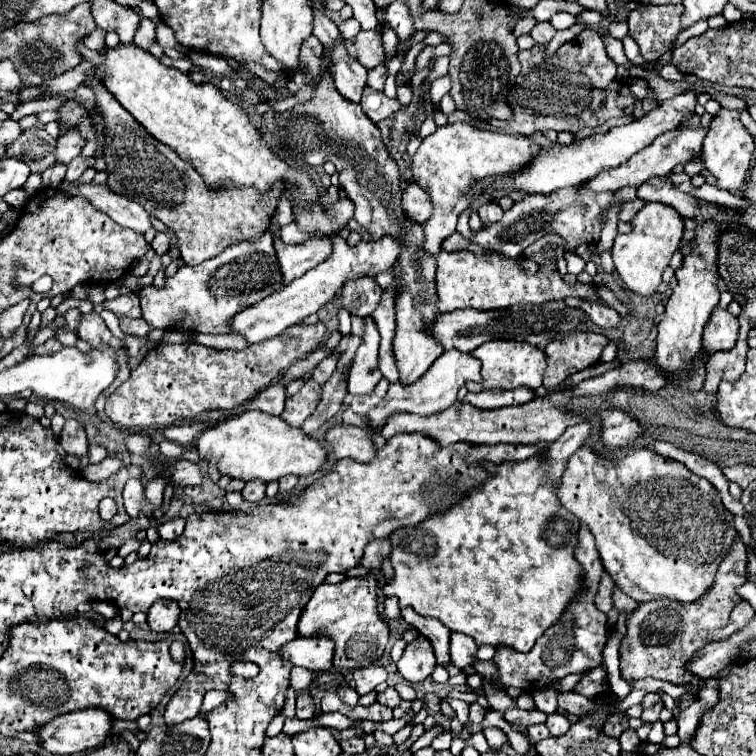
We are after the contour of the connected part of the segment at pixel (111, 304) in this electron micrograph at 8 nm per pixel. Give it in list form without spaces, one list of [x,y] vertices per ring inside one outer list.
[[[128,293],[120,295],[116,299],[104,301],[104,308],[112,311],[117,316],[124,315],[133,319],[142,319],[142,307],[140,307],[140,295]]]

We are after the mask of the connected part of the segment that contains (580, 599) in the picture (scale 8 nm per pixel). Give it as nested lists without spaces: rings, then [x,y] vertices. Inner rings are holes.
[[[582,525],[578,531],[578,547],[574,551],[574,557],[578,559],[578,563],[584,569],[584,579],[582,579],[584,587],[578,591],[576,599],[566,607],[566,611],[556,621],[556,625],[550,627],[548,631],[544,631],[544,635],[536,641],[536,645],[528,653],[520,653],[520,651],[514,651],[512,647],[504,647],[504,645],[496,647],[494,661],[500,669],[500,675],[498,675],[500,685],[518,687],[524,693],[536,693],[538,689],[544,689],[544,687],[560,681],[566,675],[584,673],[592,667],[602,665],[602,659],[604,659],[602,653],[604,653],[610,629],[608,629],[606,613],[602,613],[594,605],[594,599],[598,593],[600,577],[604,573],[604,565],[594,547],[594,535],[590,533],[588,525]]]

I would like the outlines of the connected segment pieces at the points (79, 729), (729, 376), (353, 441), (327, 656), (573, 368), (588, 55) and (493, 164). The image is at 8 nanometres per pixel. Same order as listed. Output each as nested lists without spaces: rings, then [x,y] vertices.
[[[88,707],[84,711],[60,715],[52,719],[52,723],[44,723],[44,727],[38,729],[38,737],[50,753],[74,755],[100,747],[112,725],[114,717],[108,711]]]
[[[738,315],[740,321],[740,337],[732,351],[724,351],[720,355],[712,355],[706,361],[706,383],[704,393],[716,395],[720,381],[736,381],[744,373],[746,367],[746,351],[748,351],[748,319]]]
[[[334,423],[326,435],[324,435],[328,447],[334,451],[336,459],[350,457],[358,463],[368,463],[374,459],[376,451],[372,447],[372,439],[364,429],[358,429],[354,425]]]
[[[322,635],[318,637],[296,637],[294,641],[280,647],[280,657],[292,665],[310,669],[312,673],[328,671],[332,667],[334,643]]]
[[[572,333],[560,341],[552,341],[546,345],[548,355],[548,371],[544,377],[544,387],[558,387],[566,377],[592,367],[598,363],[606,337],[600,333]]]
[[[586,27],[580,37],[580,55],[578,65],[580,71],[592,81],[594,87],[608,87],[616,79],[616,63],[606,53],[606,45],[596,29]]]
[[[462,121],[438,127],[428,139],[422,139],[422,145],[412,157],[412,177],[430,195],[434,205],[434,213],[424,225],[422,251],[428,255],[440,253],[442,241],[456,231],[458,215],[468,209],[468,197],[464,197],[464,193],[474,179],[518,171],[530,161],[532,153],[538,151],[540,145],[528,137],[484,131]]]

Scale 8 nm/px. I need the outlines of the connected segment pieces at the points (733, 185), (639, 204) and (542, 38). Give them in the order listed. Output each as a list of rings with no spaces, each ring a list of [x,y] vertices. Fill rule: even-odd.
[[[720,109],[720,113],[712,119],[712,127],[704,139],[704,149],[702,149],[702,163],[714,175],[716,187],[730,193],[744,189],[752,153],[754,153],[754,139],[740,123],[738,111]]]
[[[634,199],[634,201],[624,203],[624,209],[622,209],[622,213],[620,213],[620,221],[632,221],[632,217],[644,207],[644,203],[646,203],[646,201],[642,201],[642,199]]]
[[[544,21],[544,23],[536,23],[530,35],[538,45],[548,45],[552,41],[552,37],[556,35],[556,29],[548,21]]]

